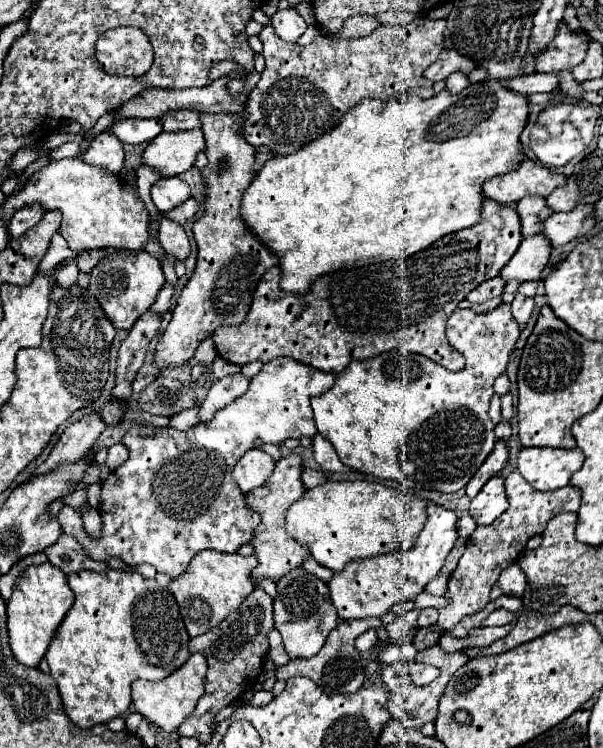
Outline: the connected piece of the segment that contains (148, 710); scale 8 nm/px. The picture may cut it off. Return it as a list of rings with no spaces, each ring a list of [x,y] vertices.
[[[192,654],[190,660],[182,668],[178,668],[178,672],[166,676],[164,680],[158,680],[158,682],[136,680],[132,684],[132,702],[134,702],[136,710],[146,720],[156,724],[164,732],[176,732],[178,726],[196,710],[196,702],[204,692],[204,686],[202,686],[204,676],[206,676],[206,658],[204,658],[204,654]]]

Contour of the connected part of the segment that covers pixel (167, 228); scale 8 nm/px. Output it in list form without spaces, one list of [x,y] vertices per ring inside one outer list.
[[[162,218],[160,230],[158,230],[158,240],[164,246],[164,250],[178,260],[186,260],[190,256],[190,242],[184,232],[184,228],[172,220]]]

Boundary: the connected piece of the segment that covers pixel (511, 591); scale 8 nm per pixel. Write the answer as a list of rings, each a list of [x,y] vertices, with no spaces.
[[[512,564],[510,568],[502,570],[500,572],[500,578],[498,578],[498,586],[502,588],[502,592],[506,596],[524,596],[524,590],[526,590],[526,576],[522,572],[522,568],[518,568],[518,564]]]

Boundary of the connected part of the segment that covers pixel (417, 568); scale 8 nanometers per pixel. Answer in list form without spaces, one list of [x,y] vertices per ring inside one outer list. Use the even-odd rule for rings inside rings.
[[[432,500],[426,502],[426,512],[428,516],[426,516],[424,528],[410,550],[406,552],[392,550],[372,558],[358,558],[346,564],[342,572],[336,572],[332,576],[332,580],[328,582],[330,598],[342,620],[368,618],[368,616],[380,618],[394,604],[412,600],[416,594],[424,590],[424,586],[432,578],[438,576],[444,564],[444,558],[448,556],[448,552],[454,548],[454,542],[458,540],[458,526],[456,526],[458,516],[454,510],[448,510]]]

